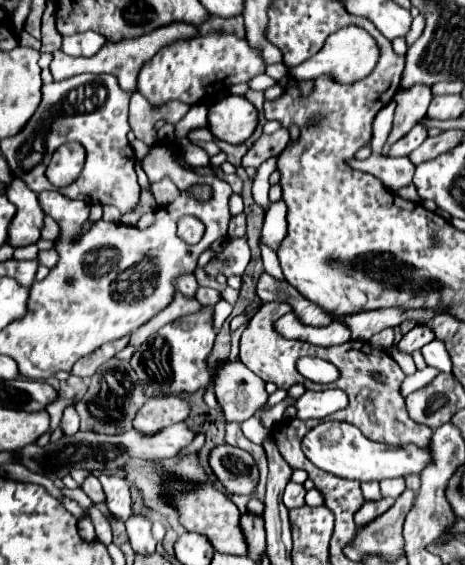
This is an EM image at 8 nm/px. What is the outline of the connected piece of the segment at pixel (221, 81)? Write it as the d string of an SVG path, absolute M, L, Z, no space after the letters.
M206 34L164 46L150 62L146 62L146 66L142 66L138 74L138 92L154 106L170 100L180 100L192 106L226 92L230 84L250 82L250 78L264 70L266 64L258 50L250 48L244 38L236 38L234 34Z

